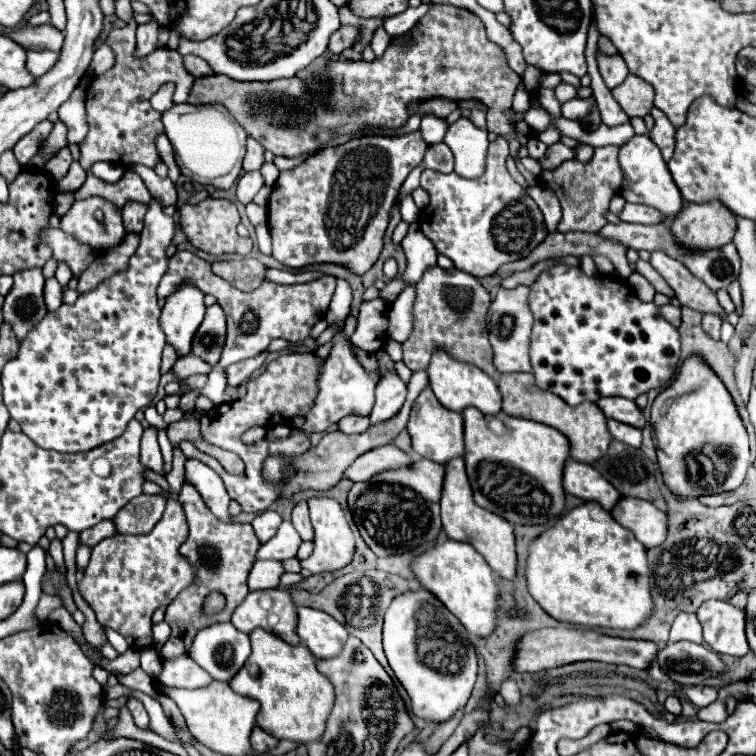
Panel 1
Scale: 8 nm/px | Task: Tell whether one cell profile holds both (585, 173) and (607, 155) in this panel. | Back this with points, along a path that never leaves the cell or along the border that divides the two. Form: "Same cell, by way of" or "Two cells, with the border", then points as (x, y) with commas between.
Same cell, by way of (596, 161)

